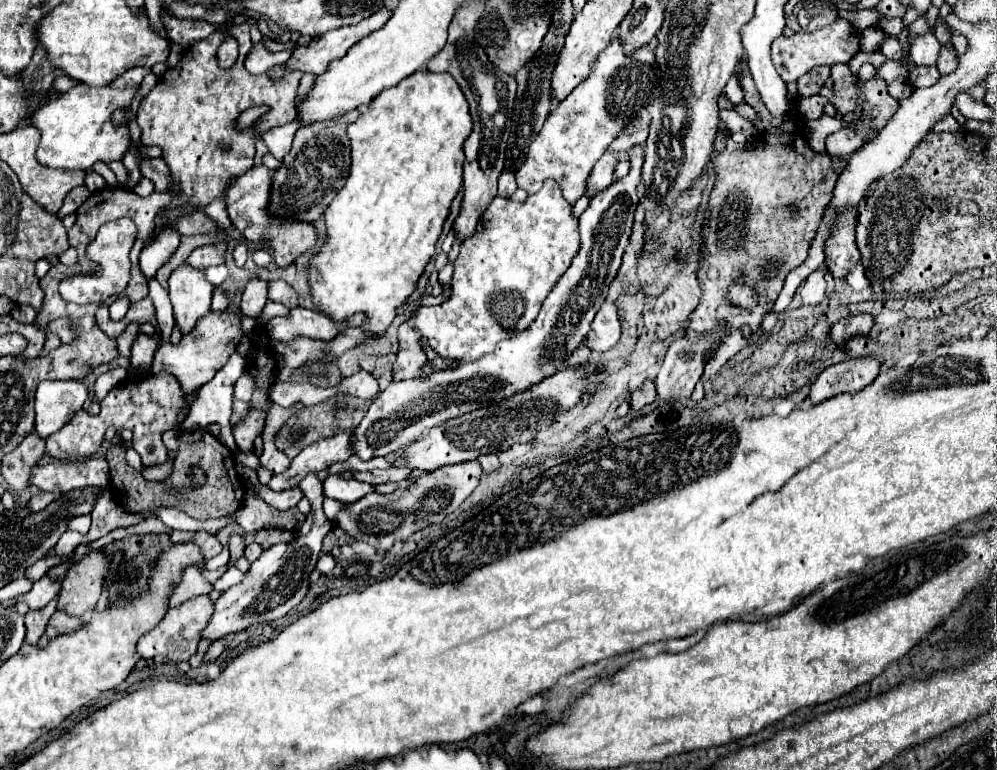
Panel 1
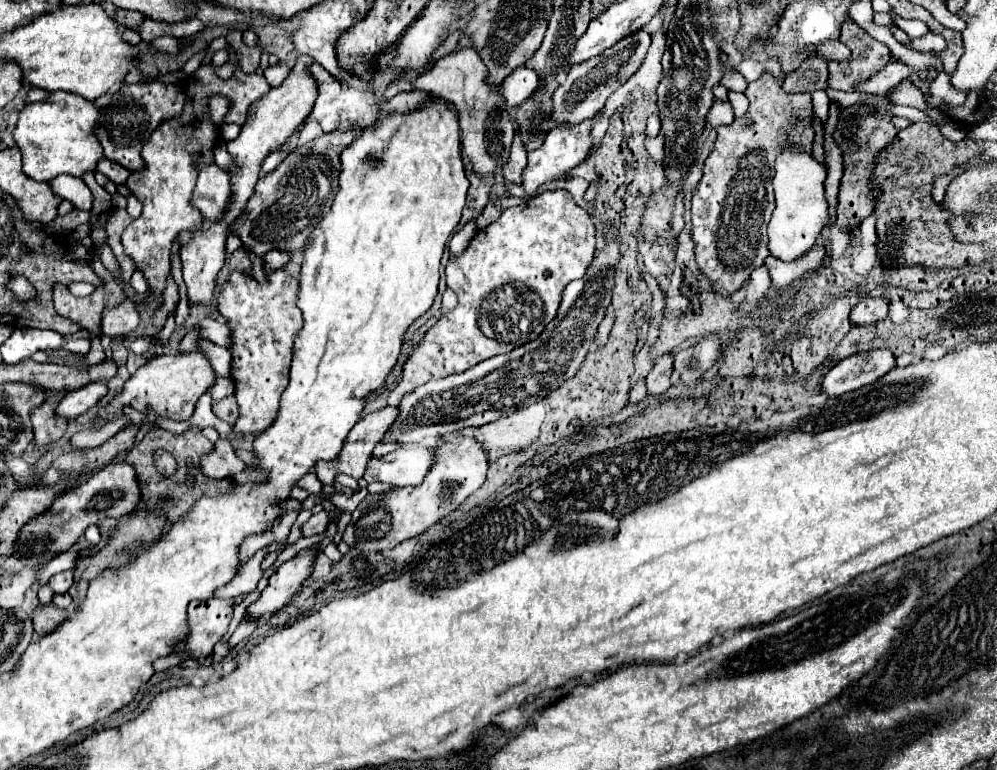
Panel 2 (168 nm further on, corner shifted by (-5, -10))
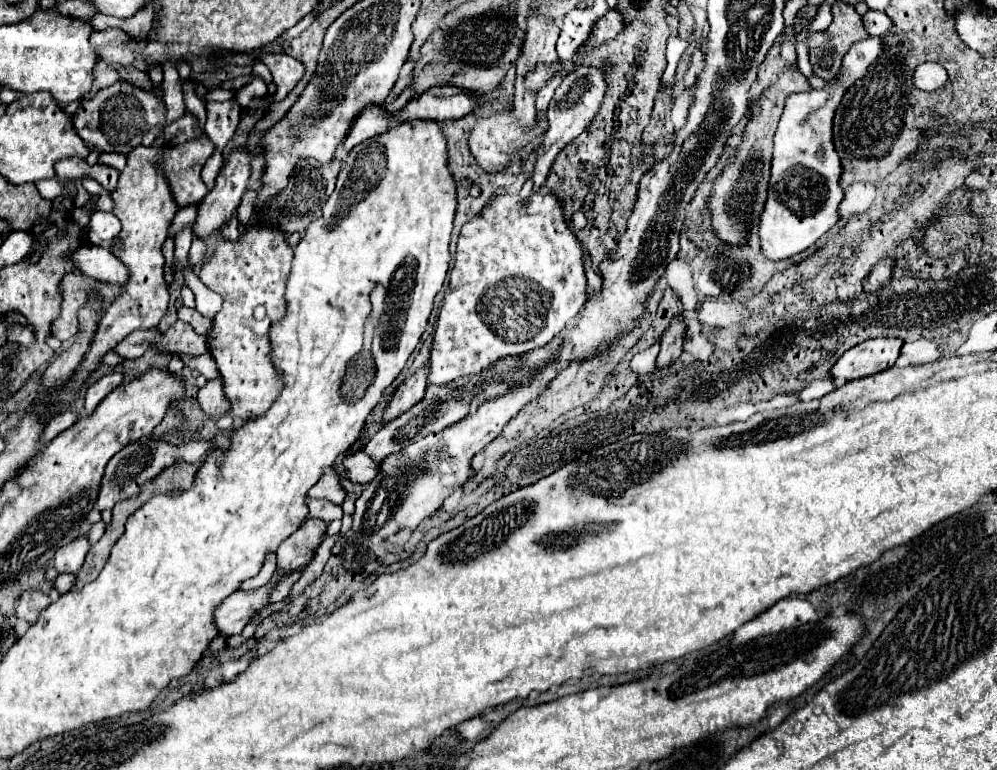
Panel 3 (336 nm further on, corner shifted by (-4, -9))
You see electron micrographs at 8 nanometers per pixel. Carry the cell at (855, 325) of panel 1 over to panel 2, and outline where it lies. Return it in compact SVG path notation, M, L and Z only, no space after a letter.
M859 298L849 318L853 326L875 324L887 316L887 310L889 310L889 304L883 298Z

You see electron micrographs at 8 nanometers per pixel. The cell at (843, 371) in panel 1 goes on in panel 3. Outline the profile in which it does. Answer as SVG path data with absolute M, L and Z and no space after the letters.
M888 337L868 339L852 347L852 351L846 351L838 359L838 363L832 367L832 377L838 383L844 383L856 377L860 379L886 371L896 363L900 355L900 347L902 347L900 339L888 339Z

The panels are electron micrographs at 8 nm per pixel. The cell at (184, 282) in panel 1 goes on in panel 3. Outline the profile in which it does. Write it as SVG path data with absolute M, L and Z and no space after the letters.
M234 149L228 163L222 167L214 191L210 191L200 203L194 233L198 237L214 235L234 215L240 205L240 197L248 187L250 179L250 155L246 149Z

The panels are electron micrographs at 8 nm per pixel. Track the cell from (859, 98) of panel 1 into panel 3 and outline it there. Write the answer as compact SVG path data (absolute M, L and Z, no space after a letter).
M836 1L832 5L832 23L824 33L814 33L808 37L808 57L812 71L824 81L832 79L840 71L842 57L848 47L864 37L868 37L860 15L846 1Z

